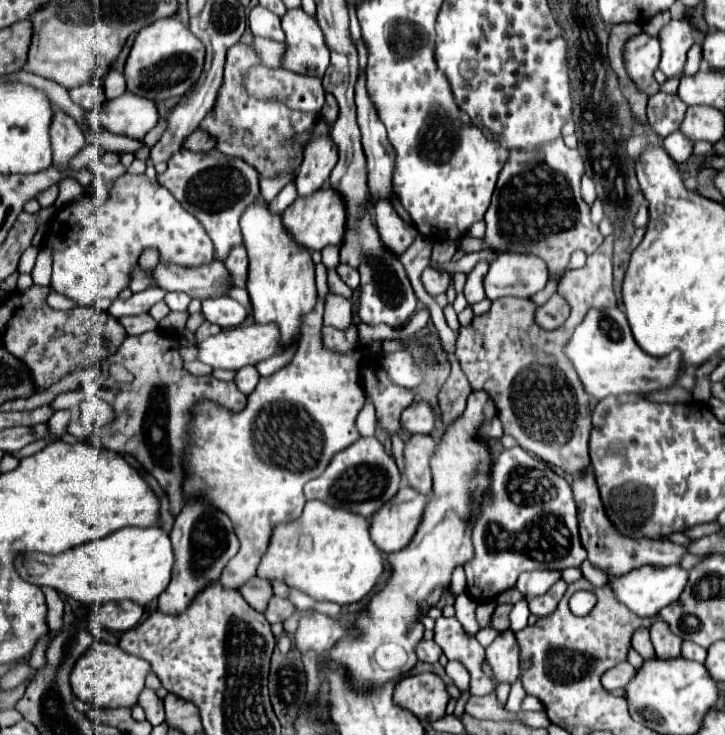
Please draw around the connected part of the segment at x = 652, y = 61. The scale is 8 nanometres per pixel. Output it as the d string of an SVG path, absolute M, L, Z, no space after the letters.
M636 34L626 40L624 46L624 68L630 74L630 80L646 96L654 96L660 84L654 80L654 70L660 62L660 46L654 36Z

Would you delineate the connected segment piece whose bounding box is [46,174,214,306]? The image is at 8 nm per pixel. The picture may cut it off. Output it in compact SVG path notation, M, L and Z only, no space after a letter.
M146 174L118 176L108 192L106 202L102 204L92 202L90 194L66 204L48 224L46 246L52 250L52 290L72 298L78 302L78 306L92 306L100 298L118 298L118 294L128 288L134 264L146 248L156 248L162 262L176 266L192 268L214 260L214 244L204 226L188 210L184 210L176 198L172 198L170 190L152 182Z

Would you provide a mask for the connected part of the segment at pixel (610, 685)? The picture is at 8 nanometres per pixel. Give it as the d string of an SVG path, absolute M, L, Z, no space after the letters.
M620 662L620 664L616 664L614 668L610 668L610 670L604 672L604 676L602 676L602 686L604 686L606 690L624 688L624 686L630 682L630 678L634 676L634 672L636 672L636 670L634 670L628 662Z

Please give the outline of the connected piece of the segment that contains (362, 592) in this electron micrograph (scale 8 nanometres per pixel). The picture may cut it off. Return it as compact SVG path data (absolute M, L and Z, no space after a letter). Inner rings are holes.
M310 500L298 518L296 532L292 532L292 522L274 526L268 550L258 566L258 576L284 582L314 600L336 604L360 602L374 588L384 570L382 552L370 540L368 526L368 520L358 514Z

